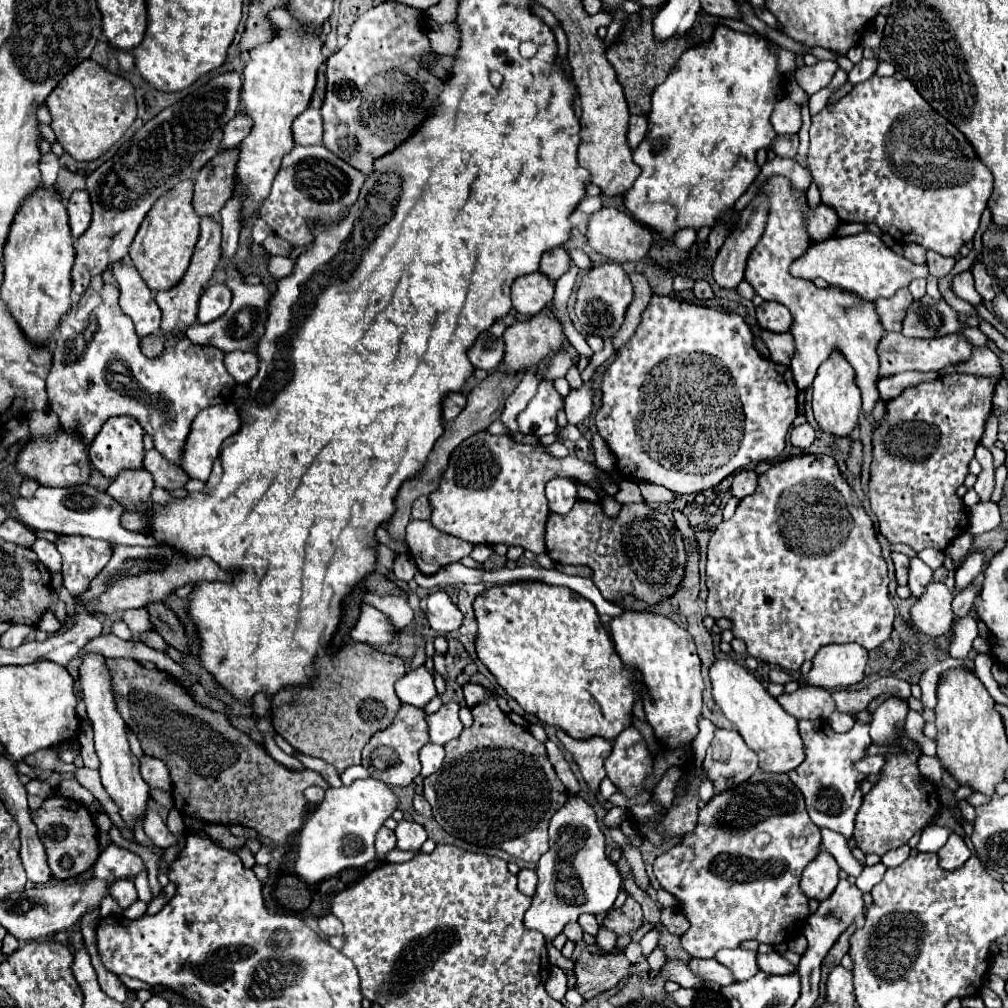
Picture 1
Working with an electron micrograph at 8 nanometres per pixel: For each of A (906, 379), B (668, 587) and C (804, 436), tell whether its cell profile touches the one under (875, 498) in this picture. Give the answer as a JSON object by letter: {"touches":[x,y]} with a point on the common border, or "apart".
{"A":{"touches":[911,387]},"B":"apart","C":"apart"}

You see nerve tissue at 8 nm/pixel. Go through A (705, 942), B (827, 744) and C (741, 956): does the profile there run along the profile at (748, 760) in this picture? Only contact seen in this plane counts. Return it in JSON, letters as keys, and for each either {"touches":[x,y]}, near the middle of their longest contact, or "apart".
{"A":{"touches":[737,785]},"B":"apart","C":"apart"}

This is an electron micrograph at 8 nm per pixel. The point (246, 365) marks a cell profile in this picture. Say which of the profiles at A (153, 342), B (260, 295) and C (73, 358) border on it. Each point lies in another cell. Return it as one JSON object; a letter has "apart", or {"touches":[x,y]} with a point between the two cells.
{"A":"apart","B":{"touches":[240,350]},"C":{"touches":[228,370]}}

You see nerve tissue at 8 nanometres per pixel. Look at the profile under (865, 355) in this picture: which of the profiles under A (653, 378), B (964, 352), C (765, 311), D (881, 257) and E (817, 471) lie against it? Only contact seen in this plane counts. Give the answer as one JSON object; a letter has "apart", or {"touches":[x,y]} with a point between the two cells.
{"A":{"touches":[793,378]},"B":{"touches":[877,355]},"C":{"touches":[786,307]},"D":{"touches":[796,259]},"E":"apart"}

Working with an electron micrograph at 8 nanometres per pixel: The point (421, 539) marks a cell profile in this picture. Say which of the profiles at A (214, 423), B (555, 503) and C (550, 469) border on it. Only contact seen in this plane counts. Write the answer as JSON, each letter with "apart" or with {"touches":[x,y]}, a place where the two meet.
{"A":"apart","B":"apart","C":{"touches":[450,534]}}

